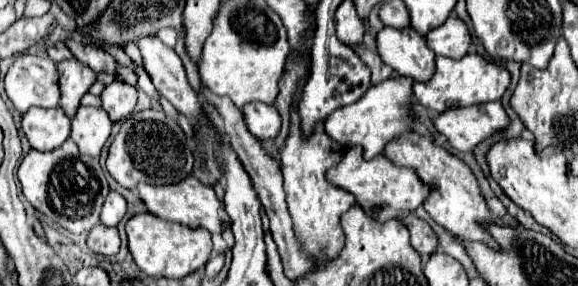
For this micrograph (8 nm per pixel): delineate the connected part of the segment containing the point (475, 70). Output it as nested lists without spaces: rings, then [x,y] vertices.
[[[468,53],[458,61],[448,57],[436,57],[436,71],[432,79],[426,83],[414,83],[412,95],[420,105],[430,109],[434,115],[440,115],[442,111],[452,107],[498,101],[508,89],[508,85],[510,85],[510,73],[502,65],[486,61],[478,53]]]

